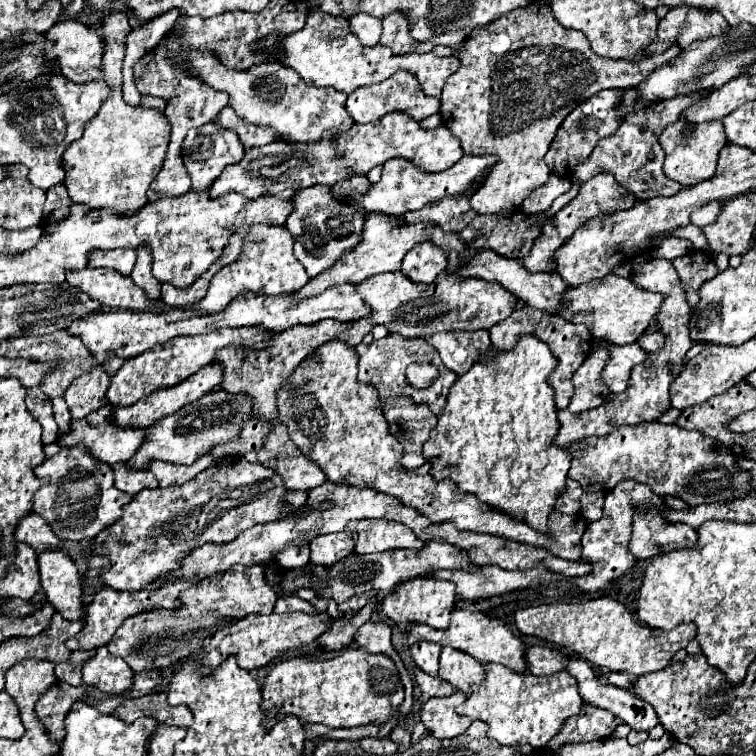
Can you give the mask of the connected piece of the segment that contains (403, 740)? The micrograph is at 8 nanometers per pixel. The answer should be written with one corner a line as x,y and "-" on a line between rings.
396,726
392,732
390,732
390,738
396,742
396,744
400,744
400,746
410,746
410,732
406,730
406,728
402,728
402,726

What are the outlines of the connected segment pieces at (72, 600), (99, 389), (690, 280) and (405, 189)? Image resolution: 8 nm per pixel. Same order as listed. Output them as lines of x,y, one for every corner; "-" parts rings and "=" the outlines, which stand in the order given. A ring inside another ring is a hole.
60,548
42,550
38,554
38,568
40,568
42,590
48,602
66,620
82,618
84,616
82,606
80,606
82,588
78,586
80,576
72,558
66,556
=
96,368
76,378
64,392
64,400
68,404
70,416
78,420
88,416
92,410
102,408
108,402
106,400
108,384
110,384
110,378
102,368
=
690,252
686,256
680,256
674,260
674,266
676,266
676,272
682,280
682,286
688,294
688,304
692,308
692,312
696,310
696,304
698,304
698,292
700,292
700,286
714,278
718,274
718,268
712,260
710,254
702,254
702,252
=
464,156
458,160
450,170
446,172
422,172
408,160
388,160
382,168
382,178
380,182
372,184
372,188
366,194
352,194
352,200
356,200
366,212
382,212
382,214
406,214
412,210
422,210
428,204
436,204
440,198
446,196
462,196
476,188
482,182
482,176
486,178
496,164
496,156

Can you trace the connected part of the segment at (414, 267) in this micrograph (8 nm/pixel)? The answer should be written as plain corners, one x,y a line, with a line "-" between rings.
426,240
406,252
400,272
408,276
412,282
428,284
444,270
446,270
446,254

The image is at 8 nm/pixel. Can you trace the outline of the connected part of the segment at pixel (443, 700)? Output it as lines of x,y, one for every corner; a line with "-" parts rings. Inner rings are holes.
454,690
452,696
436,696
428,700
422,708
424,726
440,740
460,736
472,724
472,718
456,712
456,704
462,704
464,700
466,694
460,690

